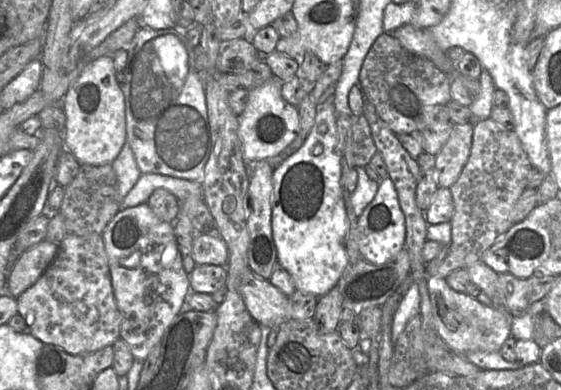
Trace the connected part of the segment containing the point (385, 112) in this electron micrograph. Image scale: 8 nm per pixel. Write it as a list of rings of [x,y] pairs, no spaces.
[[[382,33],[372,44],[359,73],[359,87],[366,100],[372,103],[379,117],[394,134],[422,131],[433,121],[441,107],[451,100],[451,77],[440,71],[429,59],[405,49],[393,33]]]

